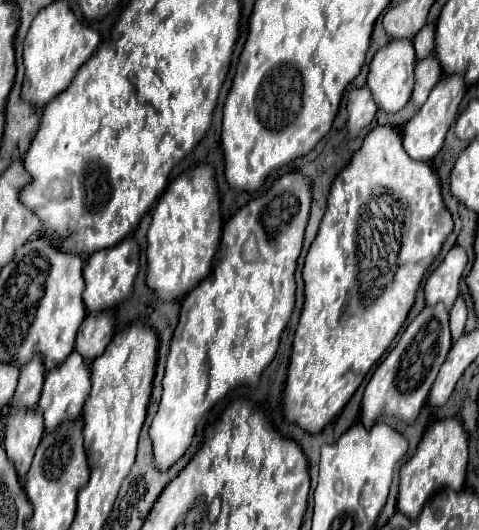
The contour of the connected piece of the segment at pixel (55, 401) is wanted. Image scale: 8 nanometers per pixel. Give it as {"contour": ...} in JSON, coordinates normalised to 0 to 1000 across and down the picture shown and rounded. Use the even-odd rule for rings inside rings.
{"contour":[[[148,664],[127,691],[119,691],[115,698],[102,698],[77,762],[77,774],[94,792],[94,815],[115,811],[115,804],[127,804],[140,792],[152,796],[169,789],[169,770],[173,770],[173,758],[182,755],[186,736],[190,736],[190,706],[186,706],[186,694],[173,687],[173,675],[165,675],[165,664]]]}

